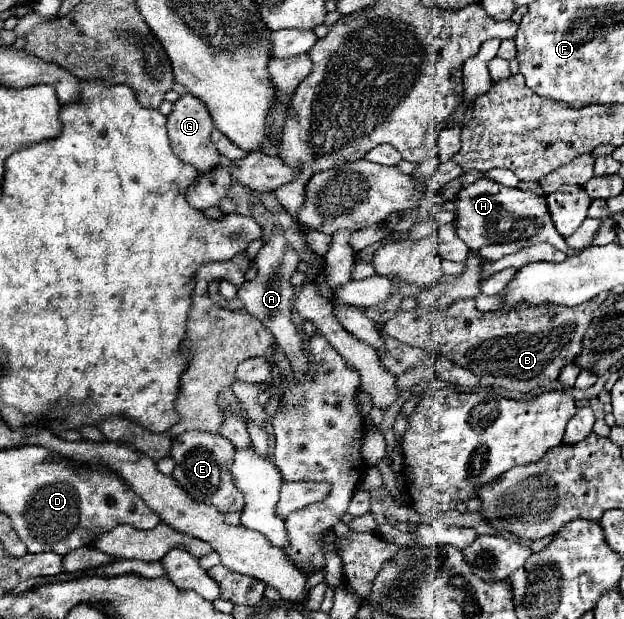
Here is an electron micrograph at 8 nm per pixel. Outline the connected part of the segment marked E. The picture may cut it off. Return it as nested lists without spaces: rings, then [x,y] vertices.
[[[188,431],[188,433],[180,435],[176,439],[174,447],[172,447],[172,459],[176,463],[172,477],[198,503],[214,505],[214,507],[218,507],[220,513],[242,511],[244,509],[244,495],[232,483],[232,473],[230,473],[232,457],[234,457],[234,447],[222,435],[208,435],[208,433],[202,433],[202,431]]]

